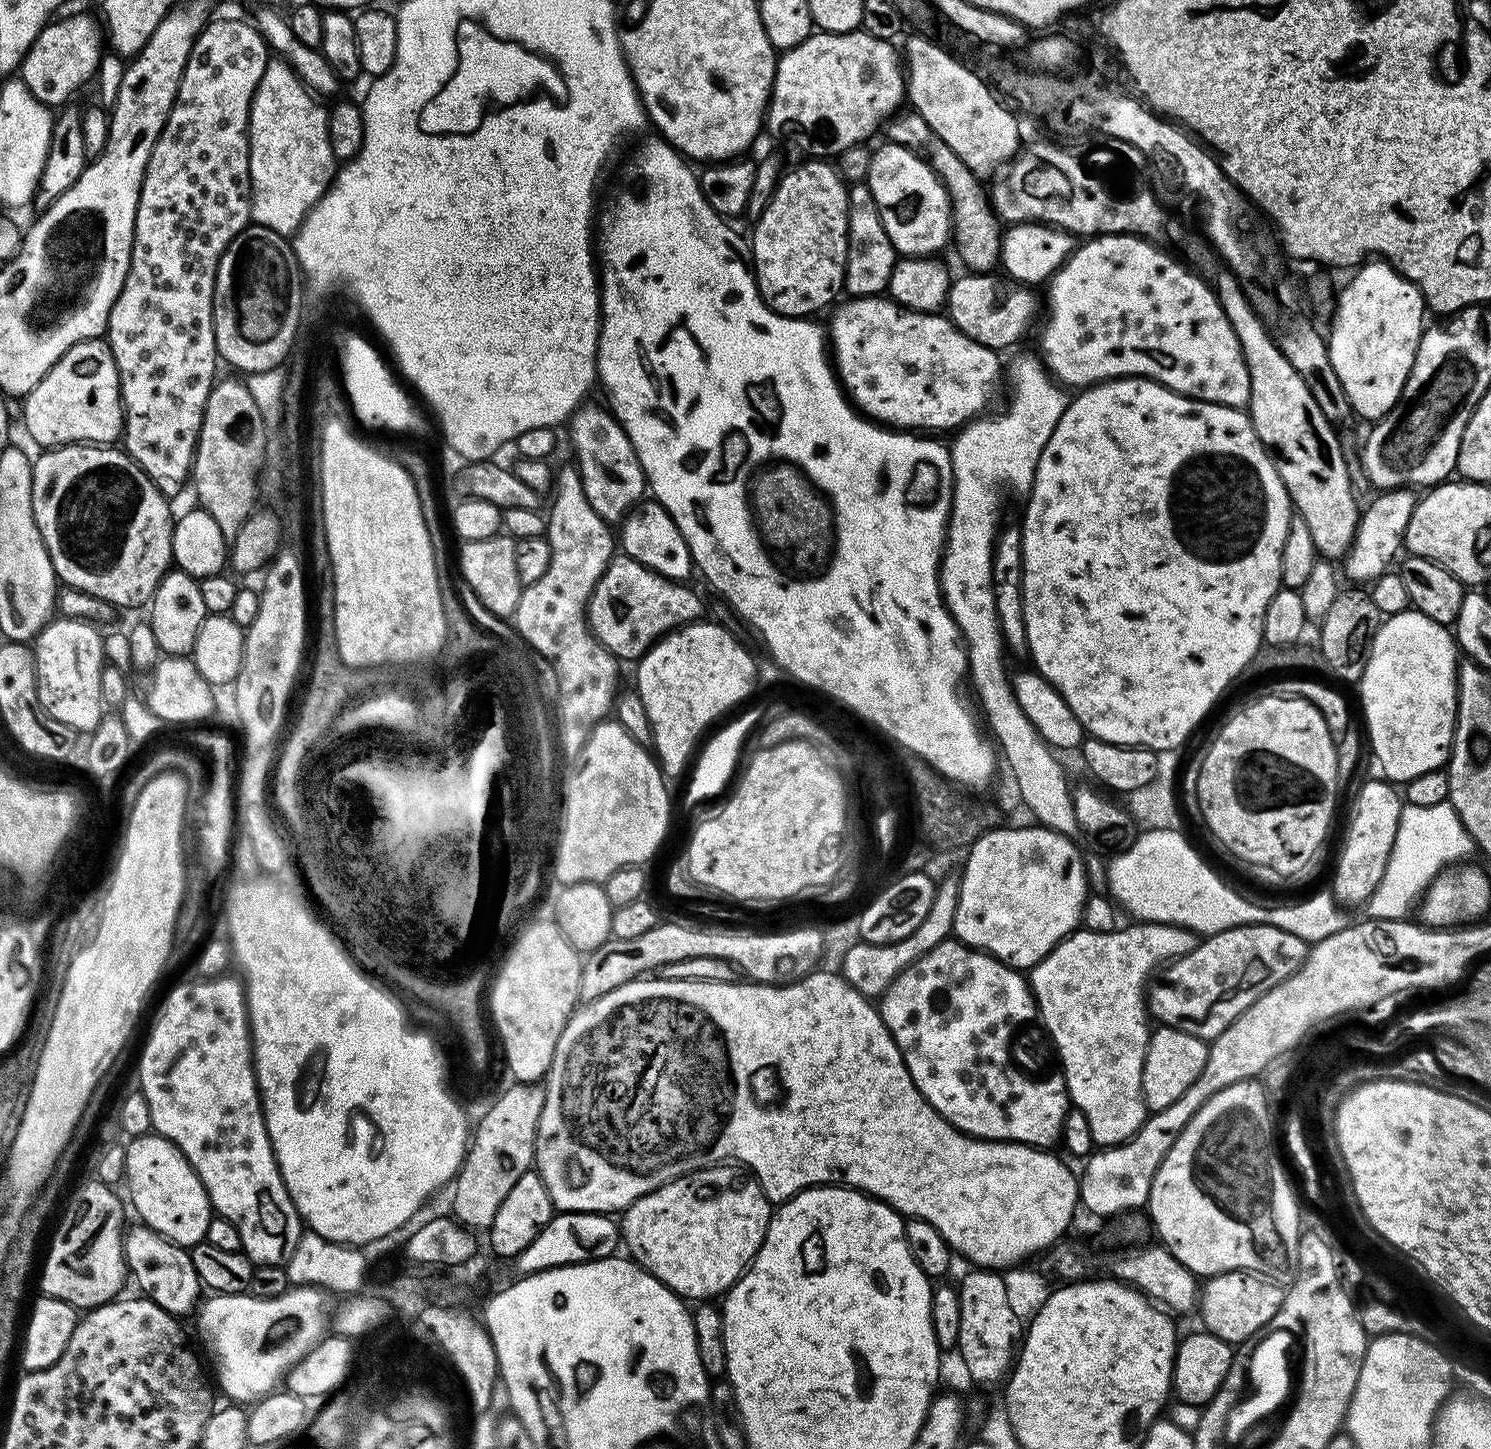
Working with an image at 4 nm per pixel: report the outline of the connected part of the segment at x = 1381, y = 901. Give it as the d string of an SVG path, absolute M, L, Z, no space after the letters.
M1445 802L1434 806L1430 810L1432 829L1429 832L1418 833L1412 840L1408 824L1415 822L1415 815L1417 816L1417 813L1412 810L1403 813L1403 822L1398 826L1398 834L1394 838L1394 846L1387 860L1386 870L1383 871L1382 882L1375 888L1366 905L1367 915L1371 919L1405 919L1409 915L1408 907L1412 903L1413 907L1421 899L1422 893L1440 875L1445 866L1465 861L1468 858L1466 856L1475 851L1475 840L1465 830L1459 816L1453 813L1451 803Z

